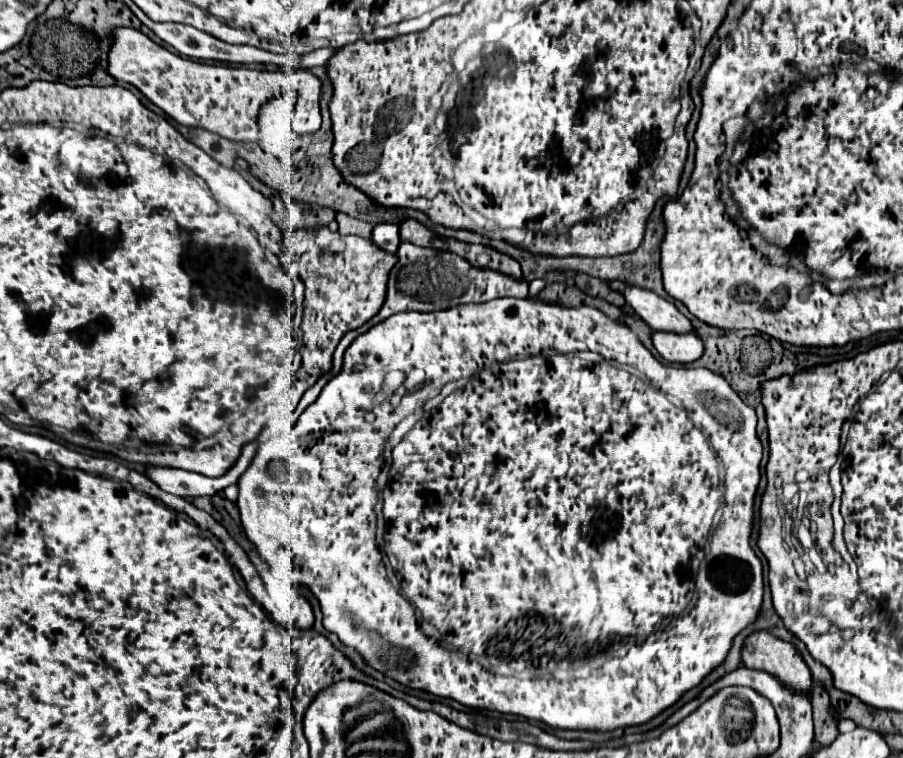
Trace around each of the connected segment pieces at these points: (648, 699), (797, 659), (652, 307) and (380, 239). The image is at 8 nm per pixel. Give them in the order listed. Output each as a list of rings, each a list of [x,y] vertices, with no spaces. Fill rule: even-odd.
[[[496,298],[496,300],[494,300],[494,302],[485,302],[485,303],[478,303],[478,304],[476,304],[476,303],[470,303],[470,304],[461,304],[461,305],[457,305],[457,306],[454,306],[454,308],[448,308],[448,310],[440,310],[440,312],[400,312],[400,314],[394,314],[394,316],[390,316],[390,318],[386,318],[386,320],[384,320],[384,322],[380,322],[380,324],[376,324],[376,326],[372,326],[372,328],[370,328],[370,330],[368,330],[368,332],[366,332],[366,334],[362,334],[362,336],[358,336],[358,338],[356,338],[356,340],[354,340],[354,342],[352,342],[352,344],[350,344],[350,348],[348,348],[348,350],[346,350],[346,352],[344,352],[344,354],[346,354],[346,356],[344,356],[344,358],[346,358],[346,360],[344,360],[344,364],[342,364],[342,370],[340,370],[340,372],[338,372],[338,374],[336,374],[336,376],[334,376],[334,378],[332,378],[332,380],[330,380],[330,382],[328,382],[328,384],[326,384],[326,386],[324,386],[324,390],[322,390],[322,394],[320,394],[320,396],[318,396],[318,400],[316,400],[316,402],[314,402],[314,404],[310,404],[310,406],[308,406],[308,408],[306,408],[306,410],[304,410],[304,412],[302,412],[302,414],[300,414],[300,418],[298,418],[298,422],[296,422],[296,426],[294,426],[294,428],[292,428],[292,432],[290,432],[290,434],[288,434],[288,436],[284,436],[284,438],[278,438],[278,440],[276,440],[276,438],[270,438],[270,440],[266,440],[266,442],[262,442],[262,444],[260,444],[260,446],[258,446],[258,452],[256,452],[256,456],[254,456],[254,460],[252,460],[252,464],[250,464],[250,466],[248,466],[248,470],[246,470],[246,472],[244,472],[244,474],[242,474],[242,478],[240,478],[240,480],[238,480],[238,488],[240,488],[240,494],[238,494],[238,500],[236,500],[236,504],[238,504],[238,510],[240,510],[240,520],[242,520],[242,526],[244,526],[244,532],[246,532],[246,536],[248,536],[248,538],[250,538],[250,542],[254,542],[254,546],[256,546],[256,548],[258,548],[258,552],[260,552],[260,556],[262,556],[262,558],[264,558],[264,560],[266,560],[266,562],[268,562],[268,564],[270,564],[270,568],[274,568],[274,570],[278,570],[278,572],[282,572],[282,574],[284,574],[284,576],[288,576],[288,580],[290,580],[290,582],[292,582],[292,584],[304,584],[304,586],[308,586],[308,588],[310,588],[310,590],[312,590],[312,594],[314,594],[314,596],[316,596],[316,598],[318,598],[318,600],[320,600],[320,608],[322,608],[322,614],[324,614],[324,620],[322,620],[322,622],[324,622],[324,628],[326,628],[326,630],[330,630],[330,632],[334,632],[334,634],[338,634],[338,638],[340,638],[340,640],[342,640],[342,642],[344,642],[344,644],[346,644],[346,646],[352,646],[352,648],[356,648],[356,650],[358,650],[358,652],[360,652],[360,654],[362,654],[362,656],[364,656],[364,660],[366,660],[366,662],[368,662],[368,664],[370,664],[370,666],[372,666],[372,668],[376,668],[376,670],[380,670],[380,672],[384,672],[384,674],[386,674],[386,676],[390,676],[390,678],[394,678],[394,680],[398,680],[398,682],[400,682],[400,684],[406,684],[406,686],[412,686],[412,688],[420,688],[420,690],[426,690],[426,692],[430,692],[430,694],[434,694],[434,696],[442,696],[442,698],[452,698],[452,700],[456,700],[456,702],[460,702],[460,704],[464,704],[464,706],[470,706],[470,708],[486,708],[486,710],[496,710],[496,712],[502,712],[502,714],[516,714],[516,716],[524,716],[524,718],[532,718],[532,720],[540,720],[540,722],[544,722],[544,724],[548,724],[548,726],[552,726],[552,728],[572,728],[572,730],[614,730],[614,728],[620,728],[620,726],[634,726],[634,724],[644,724],[644,722],[648,722],[648,720],[650,720],[650,718],[654,718],[654,716],[656,716],[656,714],[660,714],[660,712],[662,712],[662,710],[664,710],[664,708],[668,708],[668,706],[672,706],[672,704],[674,704],[674,702],[676,702],[676,700],[678,700],[678,698],[680,698],[680,696],[682,696],[682,694],[684,694],[684,692],[686,692],[686,690],[690,690],[690,688],[694,688],[694,686],[698,686],[698,684],[700,684],[700,682],[702,682],[702,678],[704,678],[704,676],[706,676],[706,674],[708,674],[708,672],[710,672],[710,670],[712,670],[712,668],[716,668],[716,666],[718,666],[718,664],[722,664],[722,662],[724,662],[724,658],[726,658],[726,654],[728,654],[728,650],[730,650],[730,644],[732,644],[732,638],[734,638],[734,636],[736,636],[736,634],[738,634],[738,632],[740,632],[740,630],[742,630],[742,628],[744,628],[744,626],[748,626],[748,624],[750,624],[750,622],[754,622],[754,618],[756,618],[756,616],[758,616],[758,610],[760,610],[760,604],[762,604],[762,588],[764,588],[764,584],[762,584],[762,564],[760,564],[760,560],[758,560],[758,556],[756,556],[756,554],[754,554],[754,550],[752,550],[752,548],[750,548],[750,532],[752,532],[752,506],[754,506],[754,494],[756,494],[756,488],[758,488],[758,482],[760,482],[760,458],[762,458],[762,444],[760,444],[760,440],[758,440],[758,436],[756,436],[756,412],[754,412],[754,410],[752,410],[752,408],[748,408],[748,406],[746,406],[746,404],[744,404],[744,402],[742,402],[742,400],[740,400],[740,398],[738,398],[738,394],[736,394],[736,392],[734,392],[734,390],[732,390],[732,388],[730,388],[730,386],[728,386],[728,382],[726,382],[726,380],[724,380],[724,378],[722,378],[722,376],[718,376],[718,374],[714,374],[714,372],[710,372],[710,370],[708,370],[708,368],[674,368],[674,366],[664,366],[664,364],[660,364],[660,362],[658,362],[658,360],[656,360],[656,358],[654,358],[654,356],[652,356],[652,354],[650,354],[650,352],[648,352],[648,350],[646,350],[646,348],[644,348],[644,346],[642,346],[642,344],[640,344],[640,342],[638,342],[638,340],[636,340],[636,338],[634,338],[634,336],[636,336],[636,334],[634,334],[634,332],[632,332],[632,330],[630,330],[630,328],[628,328],[628,326],[624,326],[624,324],[620,324],[620,322],[616,322],[616,320],[610,320],[610,318],[608,318],[608,316],[604,316],[604,314],[602,314],[602,312],[600,312],[600,310],[596,310],[596,308],[586,308],[586,306],[582,306],[582,308],[564,308],[564,306],[554,306],[554,304],[546,304],[546,302],[542,302],[542,300],[538,300],[538,298],[526,298],[526,300],[520,300],[520,298]],[[576,352],[596,352],[596,354],[598,354],[598,356],[602,356],[602,358],[600,358],[600,360],[598,360],[598,362],[586,362],[586,360],[582,360],[582,358],[578,358],[578,356],[576,356]],[[392,368],[398,368],[398,370],[404,370],[404,372],[410,372],[410,370],[414,370],[414,368],[422,368],[422,370],[424,370],[424,372],[426,372],[426,388],[424,388],[424,390],[428,390],[428,396],[430,396],[430,398],[432,398],[432,396],[436,396],[436,394],[439,394],[439,395],[438,395],[438,396],[436,396],[436,397],[434,397],[434,398],[432,398],[432,399],[430,399],[430,400],[428,400],[428,401],[427,401],[427,402],[426,402],[426,403],[425,403],[425,405],[424,405],[424,407],[423,407],[423,409],[425,409],[425,410],[427,410],[427,411],[430,411],[430,410],[431,410],[431,409],[435,409],[435,408],[436,408],[436,410],[434,410],[434,412],[430,412],[430,414],[428,414],[428,416],[424,416],[424,418],[422,418],[422,420],[420,420],[420,422],[418,422],[418,424],[416,424],[416,426],[414,426],[414,425],[415,425],[415,423],[416,423],[416,422],[417,422],[417,417],[415,417],[415,415],[409,415],[409,416],[407,416],[407,417],[406,417],[406,418],[404,418],[404,416],[406,416],[406,414],[410,414],[410,412],[412,412],[412,410],[414,410],[414,406],[410,406],[410,404],[404,404],[404,406],[406,406],[406,408],[404,408],[404,406],[398,406],[398,408],[394,408],[394,406],[392,406],[392,404],[390,404],[390,400],[386,400],[386,402],[382,402],[382,404],[380,404],[380,406],[376,406],[376,408],[374,408],[374,406],[372,406],[372,396],[374,396],[374,392],[376,392],[376,390],[378,390],[378,388],[380,388],[380,384],[382,384],[382,380],[384,380],[384,376],[386,376],[386,372],[388,372],[388,370],[392,370]],[[392,462],[394,462],[394,472],[396,472],[396,474],[394,474],[394,476],[392,476],[392,486],[391,486],[391,485],[389,485],[389,486],[387,486],[387,487],[386,487],[386,488],[385,488],[385,489],[384,489],[384,490],[383,490],[383,487],[384,487],[384,486],[386,486],[386,485],[387,485],[387,484],[388,484],[388,482],[389,482],[389,481],[390,481],[390,470],[391,470],[391,468],[392,468],[392,466],[391,466],[391,464],[392,464]],[[376,490],[377,490],[377,491],[379,491],[379,492],[381,492],[381,491],[382,491],[382,490],[383,490],[383,491],[382,491],[382,492],[381,492],[381,496],[382,496],[382,500],[383,500],[383,505],[382,505],[382,504],[377,504],[377,505],[376,505],[376,503],[377,503],[377,502],[378,502],[378,500],[379,500],[379,497],[380,497],[380,493],[379,493],[379,492],[377,492],[377,491],[376,491]],[[722,501],[724,501],[724,514],[722,514],[722,520],[720,520],[720,524],[718,524],[718,526],[716,526],[716,530],[714,530],[714,534],[712,534],[712,540],[710,540],[710,550],[708,550],[708,554],[706,554],[706,556],[704,556],[704,544],[706,544],[706,536],[708,536],[708,530],[710,530],[710,522],[712,522],[712,516],[714,516],[714,512],[716,512],[716,508],[718,508],[718,509],[719,509],[719,508],[720,508],[720,504],[722,504]],[[377,506],[380,506],[380,508],[381,508],[381,506],[383,506],[383,514],[382,514],[382,513],[381,513],[381,511],[380,511],[380,510],[379,510],[379,511],[377,511],[377,512],[379,512],[379,514],[377,514],[377,532],[376,532],[376,522],[374,522],[374,520],[376,520],[376,508],[377,508]],[[376,539],[377,539],[377,542],[378,542],[378,544],[379,544],[379,546],[380,546],[380,547],[381,547],[381,549],[382,549],[382,548],[383,548],[383,546],[384,546],[384,545],[385,545],[385,544],[386,544],[386,554],[388,554],[388,558],[390,558],[390,564],[392,564],[392,568],[394,568],[394,571],[393,571],[393,570],[392,570],[392,572],[391,572],[391,573],[389,573],[389,574],[387,574],[387,576],[386,576],[386,566],[384,566],[384,562],[382,562],[382,554],[380,554],[380,550],[378,550],[378,544],[376,544]],[[402,596],[406,596],[406,598],[408,598],[408,600],[410,600],[410,602],[414,602],[414,604],[416,604],[416,608],[418,608],[418,610],[420,610],[420,612],[422,612],[422,618],[424,618],[424,620],[428,620],[428,622],[430,622],[430,624],[432,624],[432,626],[436,626],[436,628],[438,628],[438,630],[440,630],[440,638],[434,638],[434,636],[426,636],[426,634],[424,634],[424,632],[422,632],[422,628],[420,628],[420,622],[418,622],[418,620],[416,620],[416,614],[414,614],[414,610],[410,610],[410,602],[406,602],[406,598],[402,598]],[[472,656],[484,656],[484,658],[486,658],[486,660],[488,660],[488,664],[486,664],[486,666],[484,666],[484,664],[480,664],[480,662],[476,662],[476,660],[474,660],[474,658],[472,658]]]
[[[766,630],[752,632],[742,648],[742,664],[774,674],[782,684],[798,692],[808,692],[812,676],[796,646],[772,636]]]
[[[614,280],[610,282],[610,288],[620,290],[626,298],[626,302],[644,318],[644,322],[652,328],[652,330],[666,330],[666,332],[692,332],[696,334],[696,328],[692,326],[692,322],[668,300],[656,296],[650,290],[644,288],[628,288],[622,282]]]
[[[378,224],[374,226],[372,230],[372,242],[376,246],[380,246],[382,250],[390,252],[390,254],[396,254],[398,250],[398,244],[400,244],[400,238],[398,238],[398,224]]]

